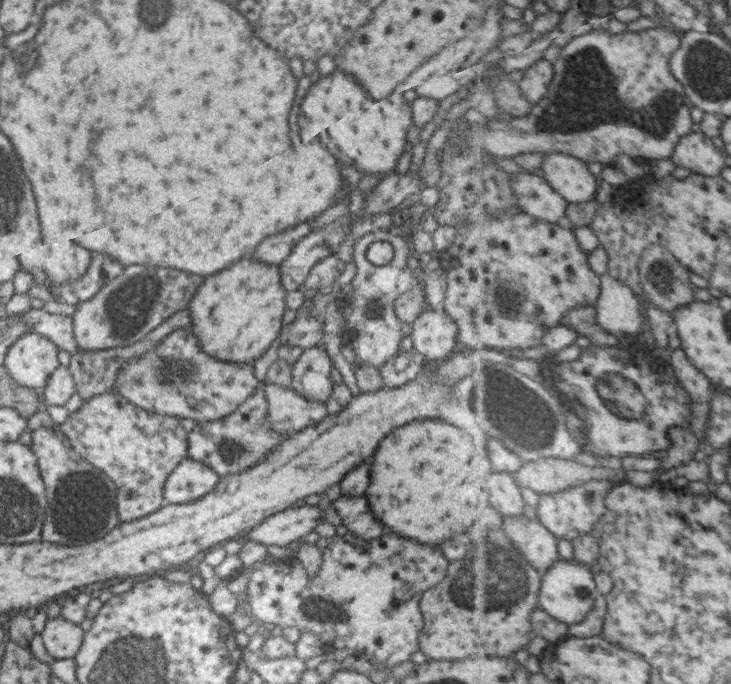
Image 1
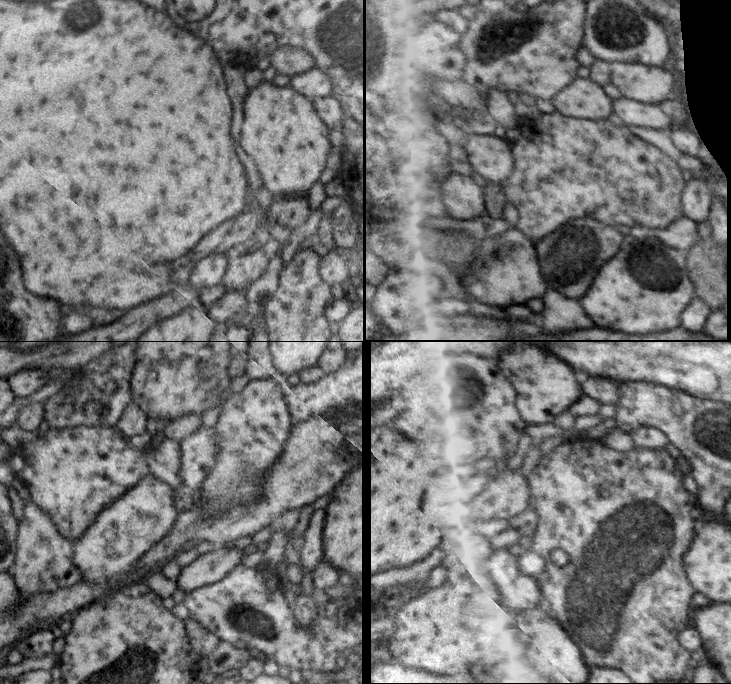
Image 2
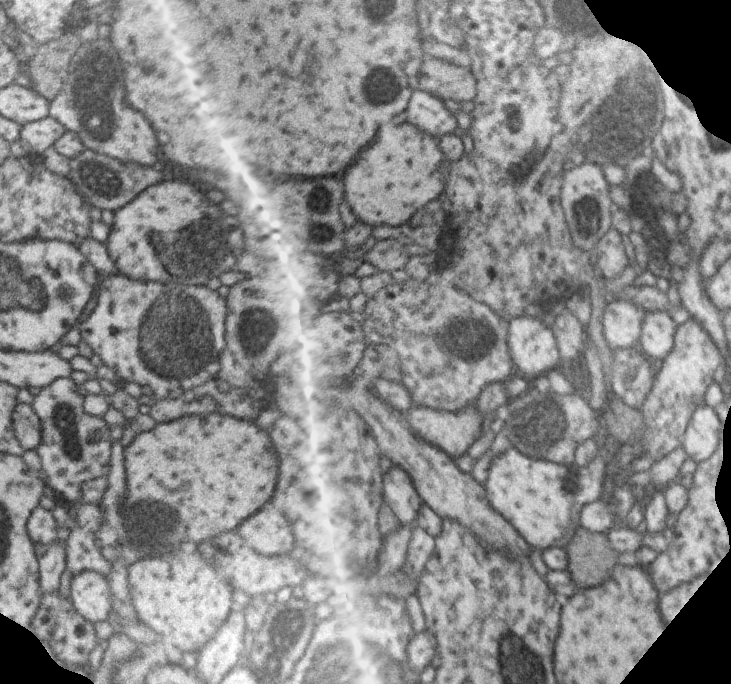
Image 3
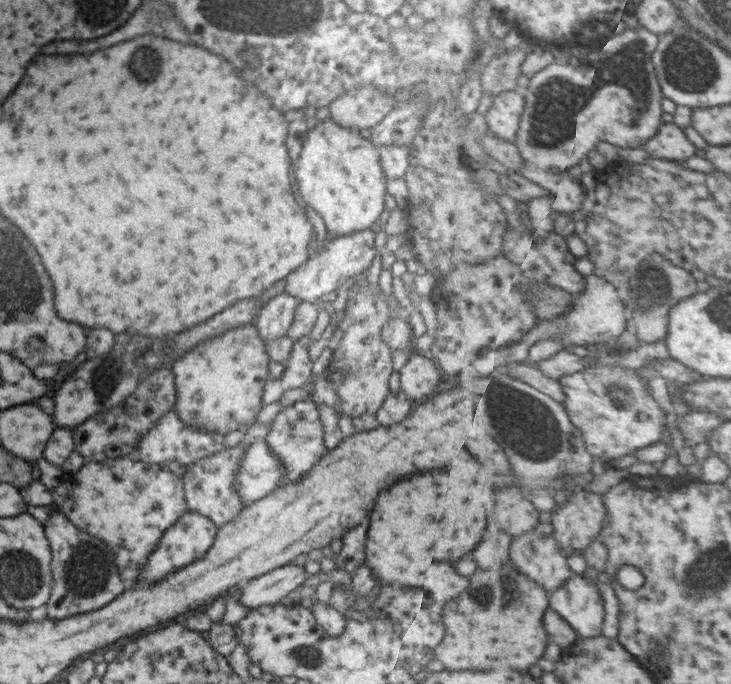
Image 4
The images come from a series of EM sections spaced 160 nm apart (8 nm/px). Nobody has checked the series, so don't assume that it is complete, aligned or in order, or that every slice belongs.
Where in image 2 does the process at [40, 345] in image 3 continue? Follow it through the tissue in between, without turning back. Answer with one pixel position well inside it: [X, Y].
[117, 538]

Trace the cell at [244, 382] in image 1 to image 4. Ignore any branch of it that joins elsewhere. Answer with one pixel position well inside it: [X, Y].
[170, 441]

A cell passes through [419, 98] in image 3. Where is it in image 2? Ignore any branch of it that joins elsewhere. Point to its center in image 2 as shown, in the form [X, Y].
[315, 84]

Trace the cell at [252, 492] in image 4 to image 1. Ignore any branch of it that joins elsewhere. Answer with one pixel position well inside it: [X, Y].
[287, 413]

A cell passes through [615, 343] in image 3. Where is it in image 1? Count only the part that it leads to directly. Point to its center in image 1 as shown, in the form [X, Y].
[696, 152]

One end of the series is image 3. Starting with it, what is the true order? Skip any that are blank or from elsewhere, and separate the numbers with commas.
3, 2, 4, 1

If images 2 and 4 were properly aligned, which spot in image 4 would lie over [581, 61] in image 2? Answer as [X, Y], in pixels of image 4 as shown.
[654, 104]

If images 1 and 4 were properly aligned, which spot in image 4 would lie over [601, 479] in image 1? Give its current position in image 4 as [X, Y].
[609, 476]

